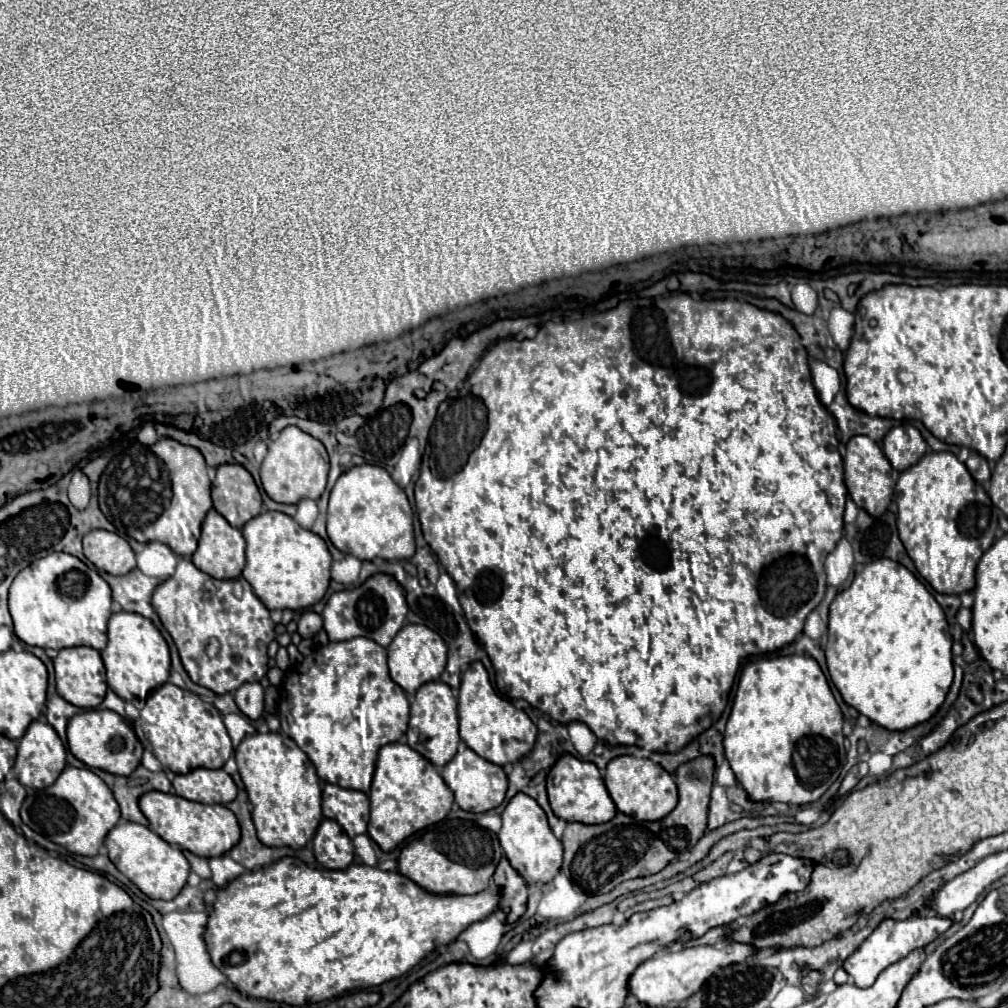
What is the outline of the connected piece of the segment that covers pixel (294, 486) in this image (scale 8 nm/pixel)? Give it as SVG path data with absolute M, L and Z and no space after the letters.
M285 427L277 441L271 443L265 461L261 463L261 485L265 493L287 505L297 505L301 499L319 499L327 487L329 457L321 441L297 427Z

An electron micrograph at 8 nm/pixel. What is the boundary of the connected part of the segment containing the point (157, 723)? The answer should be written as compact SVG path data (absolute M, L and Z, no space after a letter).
M165 683L149 695L133 728L144 749L151 751L173 773L185 775L199 767L221 769L233 753L221 713L195 693L179 689L173 683Z

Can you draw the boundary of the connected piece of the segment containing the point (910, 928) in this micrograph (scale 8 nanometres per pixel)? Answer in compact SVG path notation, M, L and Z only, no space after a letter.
M913 917L913 919L905 919L905 921L889 921L889 919L885 919L863 941L863 945L843 963L843 969L851 975L851 979L853 979L853 983L857 987L869 987L869 985L873 985L873 981L877 979L877 975L883 969L887 969L891 963L897 963L899 959L903 959L911 951L927 947L931 941L937 939L937 935L945 933L951 925L953 925L953 921L943 919L943 917Z

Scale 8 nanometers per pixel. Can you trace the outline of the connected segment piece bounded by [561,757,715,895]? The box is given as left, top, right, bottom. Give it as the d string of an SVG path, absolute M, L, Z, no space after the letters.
M697 757L695 761L689 761L689 763L681 765L675 773L675 781L677 781L677 787L679 787L679 803L661 821L641 823L641 821L635 821L629 815L617 813L611 821L607 821L603 825L569 823L565 827L561 843L563 843L563 849L565 849L563 873L571 879L571 883L577 885L585 895L609 893L621 881L655 875L655 873L663 871L669 863L677 861L683 851L691 851L707 831L707 813L709 813L709 801L711 801L711 787L713 787L713 781L715 781L715 763L713 763L713 759L711 757Z

